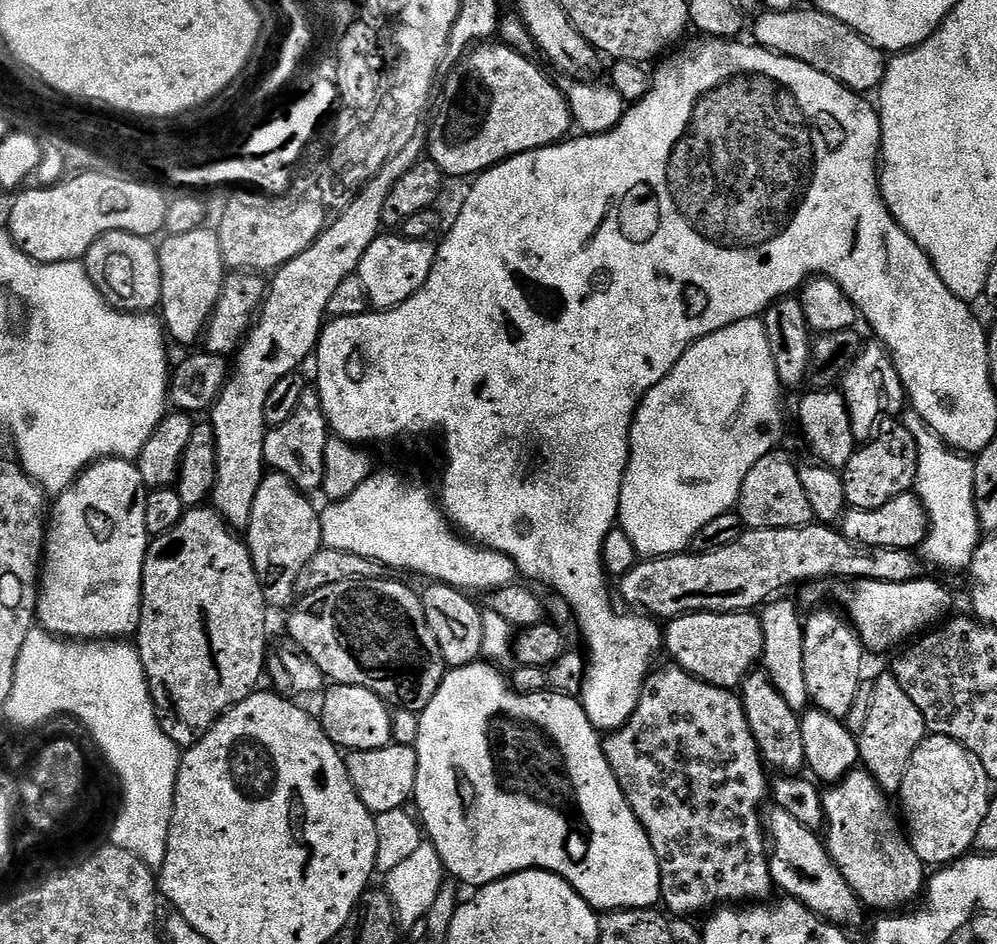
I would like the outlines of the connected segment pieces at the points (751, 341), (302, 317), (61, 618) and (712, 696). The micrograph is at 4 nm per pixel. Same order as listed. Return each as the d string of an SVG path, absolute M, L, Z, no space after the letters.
M760 318L734 322L734 326L726 326L694 342L694 346L690 346L690 350L686 350L686 354L678 358L674 370L670 370L670 374L666 374L666 378L662 378L658 386L654 386L644 395L644 401L638 406L632 423L632 433L628 439L628 465L626 474L622 478L618 517L618 527L625 532L626 537L633 544L637 557L655 558L687 553L691 549L693 538L698 534L698 530L702 530L702 526L708 525L713 518L718 518L718 514L726 514L735 509L742 490L742 482L746 482L746 474L754 470L754 462L758 462L758 458L766 458L766 454L773 452L779 445L776 443L784 432L784 408L780 405L780 395L782 389L778 370L774 370L774 354L770 354L770 342L766 342L764 321Z
M423 135L407 140L399 145L382 170L378 170L376 177L360 189L309 248L302 250L298 258L275 269L271 277L273 280L266 288L259 319L252 325L244 345L236 353L230 368L230 379L210 409L218 460L216 485L210 504L233 530L247 529L258 486L262 486L266 475L266 397L270 395L270 390L274 390L275 384L286 378L286 374L297 371L301 367L299 364L315 353L328 316L330 297L334 290L338 290L342 278L355 273L356 267L362 262L362 254L366 254L366 246L370 246L370 242L381 235L382 210L398 178L402 178L402 174L406 174L406 170L410 170L410 166L414 166L425 155L426 140Z
M109 458L89 464L65 492L55 497L56 505L51 505L50 515L46 520L46 535L44 537L44 555L42 567L38 572L38 595L36 598L36 620L39 627L66 640L77 642L112 642L117 638L128 638L140 627L140 595L144 585L144 559L148 553L150 537L146 530L146 498L149 489L144 486L142 474L130 460Z
M675 666L667 667L657 667L649 675L644 682L644 689L638 698L638 706L632 717L617 732L607 733L602 740L604 753L610 762L610 770L614 770L614 778L618 778L618 786L622 786L622 794L630 810L636 815L641 826L647 830L650 846L654 846L654 854L660 867L660 899L663 907L668 907L667 911L675 917L674 915L692 916L695 912L707 913L717 906L744 906L749 902L767 901L771 897L768 895L774 892L774 885L768 865L770 844L766 839L766 824L762 819L762 812L760 816L760 807L763 806L764 799L767 801L770 796L770 776L767 776L769 773L766 771L766 765L754 742L754 734L750 734L750 722L746 722L746 710L733 689L719 688L699 680L686 670Z

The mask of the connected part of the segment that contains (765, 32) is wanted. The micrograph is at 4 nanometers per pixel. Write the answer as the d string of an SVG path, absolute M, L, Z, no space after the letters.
M797 6L791 8L789 12L764 10L756 18L757 20L753 24L751 21L750 24L751 39L761 48L789 56L798 62L806 62L806 66L814 66L814 70L822 70L822 74L830 74L830 78L834 78L851 92L872 94L884 81L888 69L885 53L875 48L862 34L846 26L846 22L838 22L838 18L821 12L815 6L809 8Z

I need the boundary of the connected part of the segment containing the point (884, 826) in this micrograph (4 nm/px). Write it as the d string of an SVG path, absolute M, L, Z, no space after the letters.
M862 766L852 769L842 781L833 783L827 790L829 792L825 791L823 798L828 853L838 866L838 870L842 870L842 878L846 878L846 882L860 899L861 905L868 910L877 908L880 914L892 914L915 905L926 888L926 865L915 853L901 817L896 817L896 812L888 801L891 800L889 793L883 792L878 782L874 782L872 775Z

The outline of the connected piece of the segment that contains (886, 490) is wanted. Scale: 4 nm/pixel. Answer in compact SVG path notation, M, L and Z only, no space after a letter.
M888 418L871 440L861 443L842 469L844 499L849 509L878 510L902 494L913 491L918 474L918 446L914 434L902 422Z

